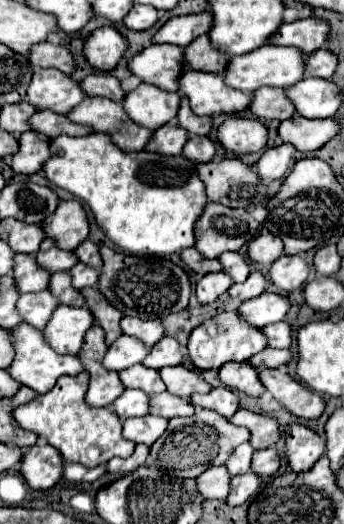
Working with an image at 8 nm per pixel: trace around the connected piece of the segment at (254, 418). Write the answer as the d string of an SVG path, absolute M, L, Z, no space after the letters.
M238 409L230 421L234 425L242 425L242 427L250 429L250 433L252 433L250 443L254 449L268 449L282 437L280 423L270 415L254 413L248 409Z

